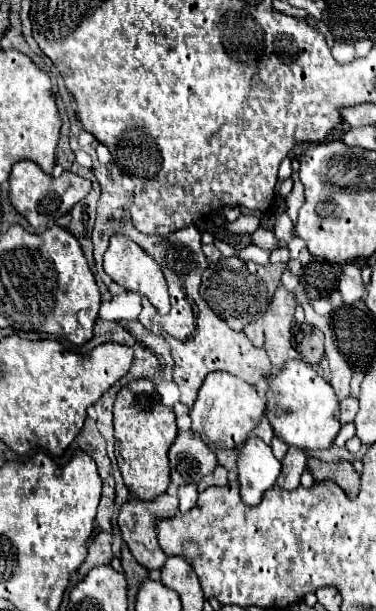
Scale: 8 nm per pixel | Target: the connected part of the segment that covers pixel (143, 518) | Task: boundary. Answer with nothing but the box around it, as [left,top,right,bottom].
[117,494,179,570]

